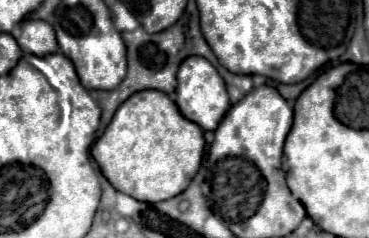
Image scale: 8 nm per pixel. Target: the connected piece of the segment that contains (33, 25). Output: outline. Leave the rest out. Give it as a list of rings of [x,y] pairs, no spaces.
[[[24,20],[18,44],[20,44],[22,52],[36,54],[36,56],[46,56],[46,54],[58,52],[54,28],[44,20]]]

